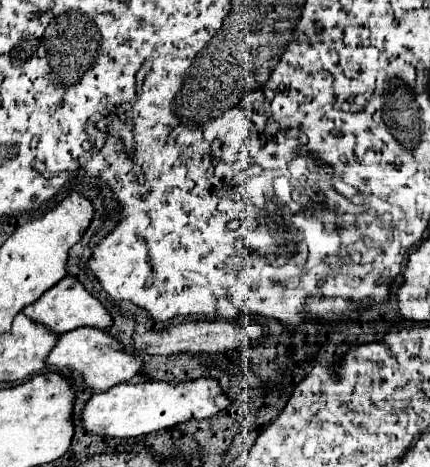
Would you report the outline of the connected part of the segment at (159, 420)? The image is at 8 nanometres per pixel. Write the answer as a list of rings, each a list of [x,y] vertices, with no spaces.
[[[199,377],[193,381],[165,383],[121,383],[105,393],[97,393],[83,409],[83,427],[91,433],[105,437],[137,437],[161,429],[173,429],[191,419],[209,419],[229,407],[231,399],[223,393],[217,379]]]

